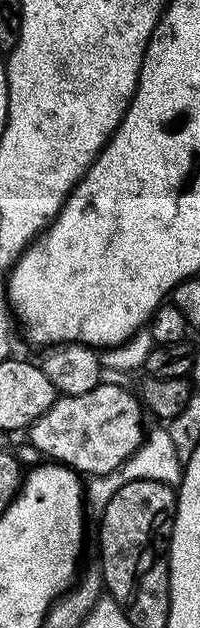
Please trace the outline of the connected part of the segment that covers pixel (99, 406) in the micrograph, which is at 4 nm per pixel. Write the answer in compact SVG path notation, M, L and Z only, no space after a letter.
M100 383L86 394L61 395L44 414L40 415L27 429L31 444L55 463L64 464L79 474L88 476L103 476L116 471L126 459L142 444L144 427L144 405L137 395L129 392L129 387L120 384Z

